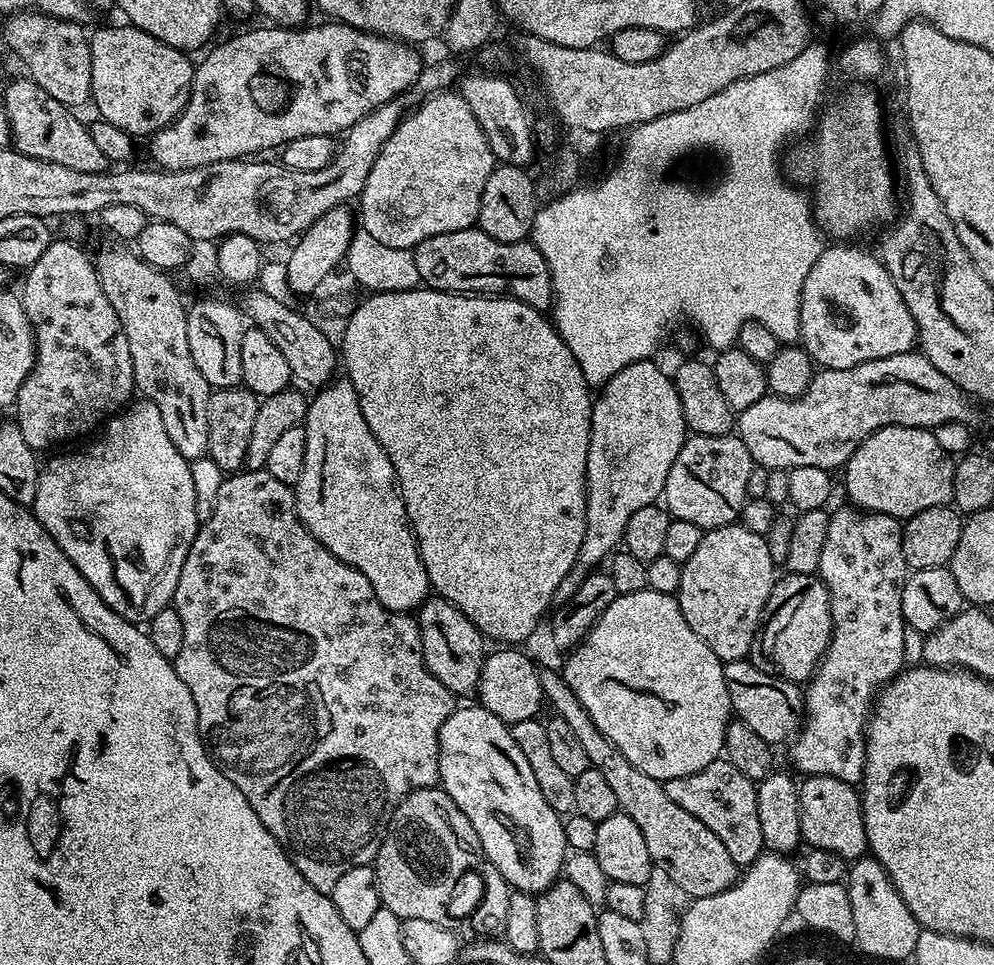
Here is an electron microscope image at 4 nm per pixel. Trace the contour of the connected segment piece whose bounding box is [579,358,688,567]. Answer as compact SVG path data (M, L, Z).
M649 358L624 367L593 401L587 450L587 524L579 556L596 567L621 545L630 515L663 495L670 466L688 437L676 383L653 362Z

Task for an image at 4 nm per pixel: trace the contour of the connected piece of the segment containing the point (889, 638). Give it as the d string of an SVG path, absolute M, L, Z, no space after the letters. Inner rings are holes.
M847 506L834 511L828 518L828 529L826 530L826 546L822 546L822 562L820 563L819 577L824 581L826 590L830 594L830 606L832 607L832 637L828 648L824 651L824 658L816 667L811 680L807 681L804 693L804 717L799 732L791 741L792 764L801 772L801 777L829 776L838 778L842 782L853 786L859 785L864 779L864 763L866 762L866 742L864 741L868 726L868 717L874 707L874 701L880 694L881 688L889 684L895 676L899 676L905 667L904 661L904 632L906 625L902 614L902 590L906 573L909 571L907 562L902 558L902 524L893 516L887 516L881 512L865 512L855 506Z

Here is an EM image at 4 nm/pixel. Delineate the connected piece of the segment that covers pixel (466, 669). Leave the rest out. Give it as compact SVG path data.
M429 595L418 609L418 623L422 638L422 658L424 664L450 690L452 695L463 698L477 691L480 682L480 671L486 655L486 637L478 631L445 596Z

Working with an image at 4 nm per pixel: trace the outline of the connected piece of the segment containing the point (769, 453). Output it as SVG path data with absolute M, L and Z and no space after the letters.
M913 350L902 354L890 354L890 358L874 358L870 362L850 366L846 370L825 368L817 371L808 389L793 400L784 396L766 395L754 402L754 406L739 409L738 435L759 467L771 470L818 466L836 470L847 464L859 444L879 428L901 424L911 428L935 430L946 422L972 426L976 420L975 406L977 407L968 393L963 392L954 382L950 382L950 378L946 378L942 370L934 367L930 358L926 358L919 350Z

